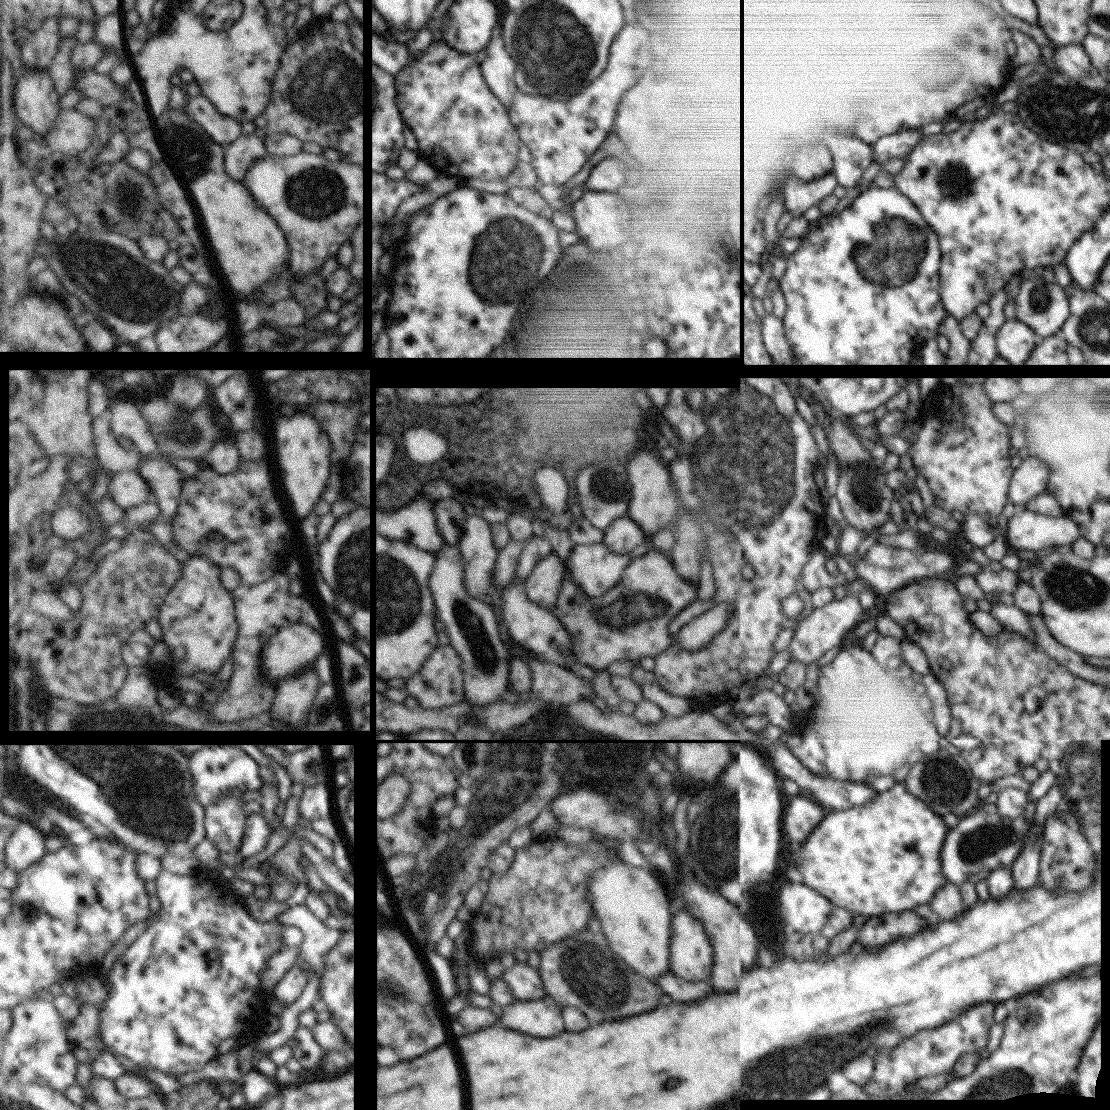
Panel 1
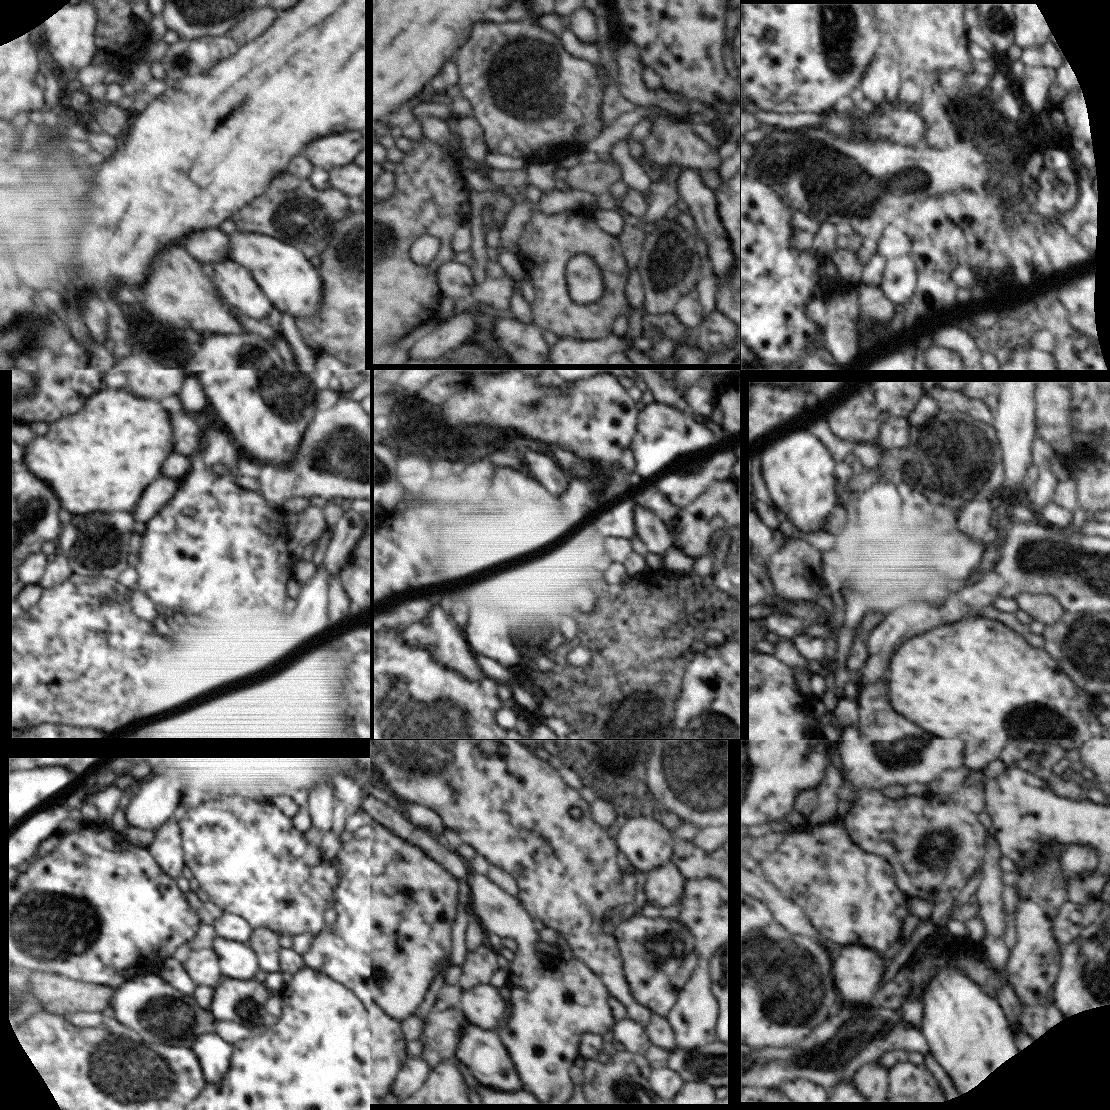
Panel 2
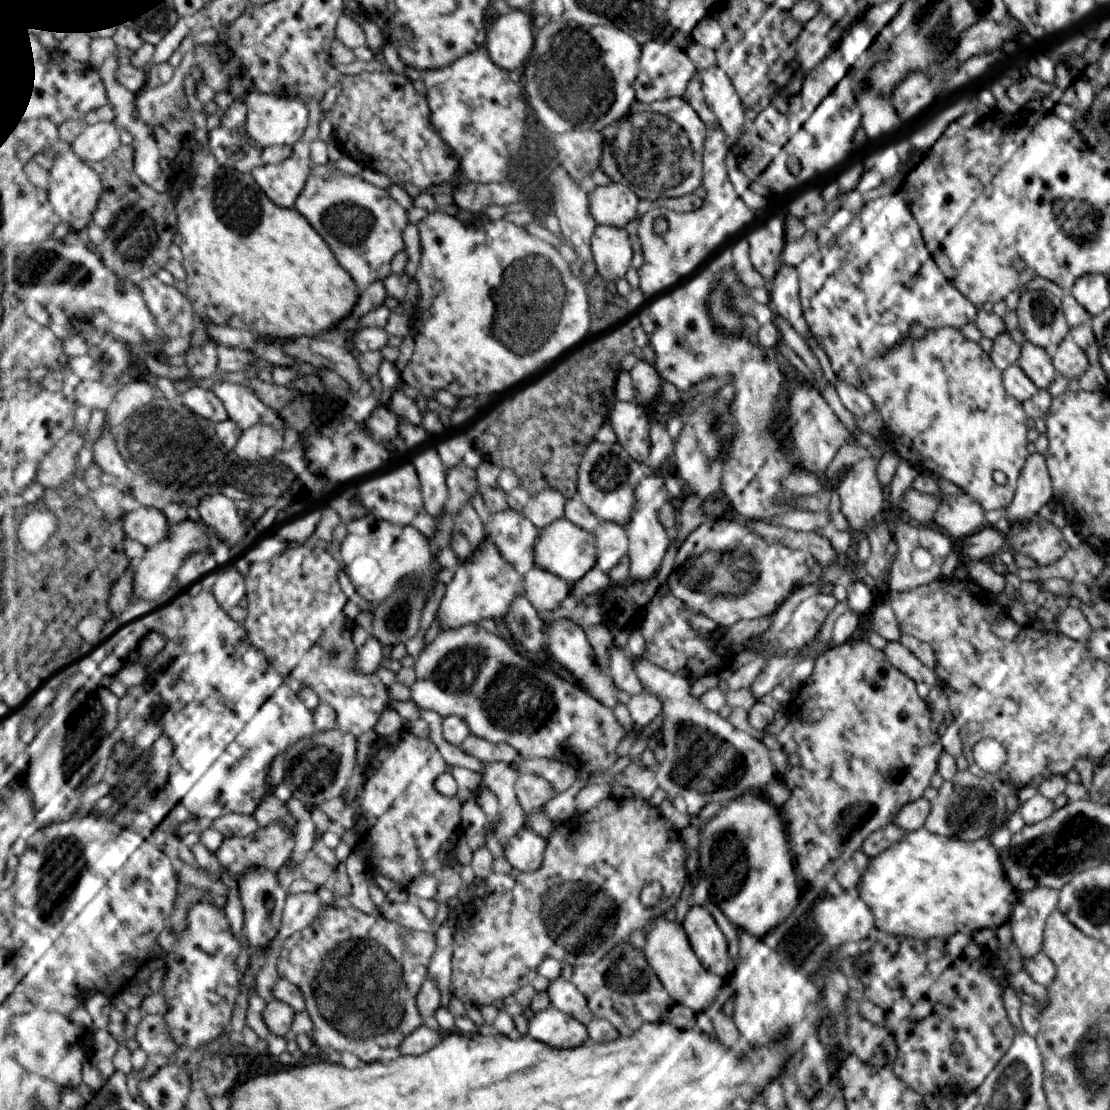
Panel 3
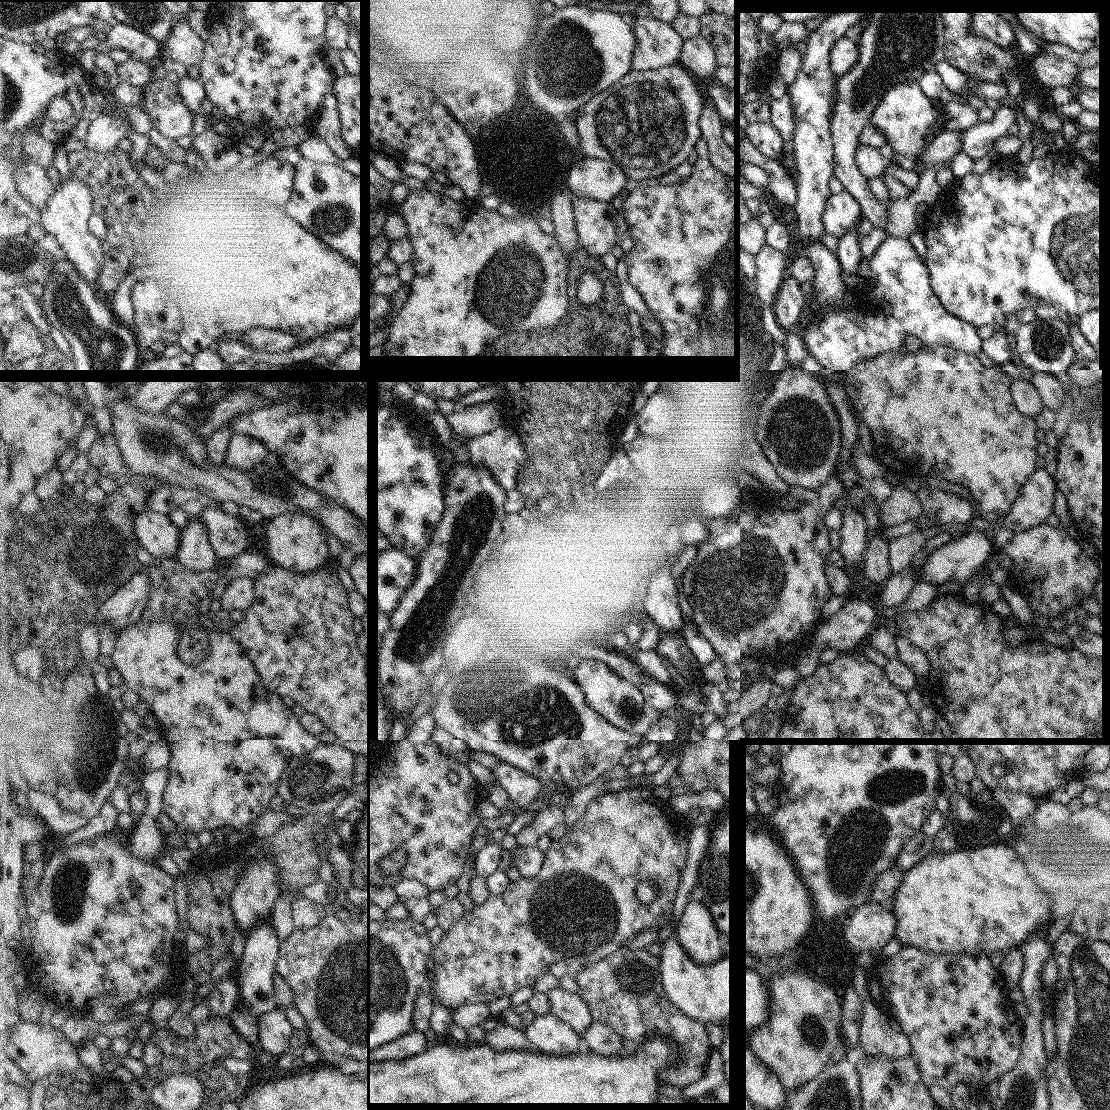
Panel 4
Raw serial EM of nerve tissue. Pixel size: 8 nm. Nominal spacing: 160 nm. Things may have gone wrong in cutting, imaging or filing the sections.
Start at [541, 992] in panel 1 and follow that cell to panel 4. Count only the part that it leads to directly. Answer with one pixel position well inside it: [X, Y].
[572, 1008]

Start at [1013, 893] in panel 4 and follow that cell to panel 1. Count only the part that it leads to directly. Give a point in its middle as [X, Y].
[881, 858]

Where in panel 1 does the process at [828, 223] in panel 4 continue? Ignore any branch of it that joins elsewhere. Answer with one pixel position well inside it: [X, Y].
[811, 161]

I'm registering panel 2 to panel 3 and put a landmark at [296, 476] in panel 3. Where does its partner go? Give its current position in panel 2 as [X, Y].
[833, 500]

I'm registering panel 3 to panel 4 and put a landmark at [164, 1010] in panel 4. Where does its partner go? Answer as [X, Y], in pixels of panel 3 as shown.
[162, 1002]

